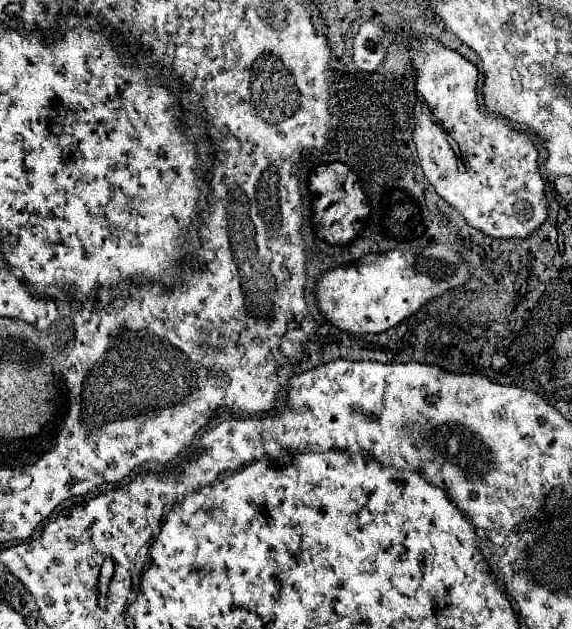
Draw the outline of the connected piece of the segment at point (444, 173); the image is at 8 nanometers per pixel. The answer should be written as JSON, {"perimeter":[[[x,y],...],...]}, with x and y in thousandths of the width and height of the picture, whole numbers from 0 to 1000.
{"perimeter":[[[720,57],[717,70],[724,76],[720,105],[731,114],[727,146],[738,162],[745,162],[745,181],[724,181],[724,226],[731,235],[734,264],[741,280],[759,296],[759,302],[832,366],[860,378],[923,378],[937,369],[958,347],[958,315],[955,296],[941,270],[941,238],[923,210],[895,207],[878,188],[853,178],[839,178],[832,169],[832,134],[836,108],[808,92],[801,83],[776,76],[766,64],[745,57]]]}

